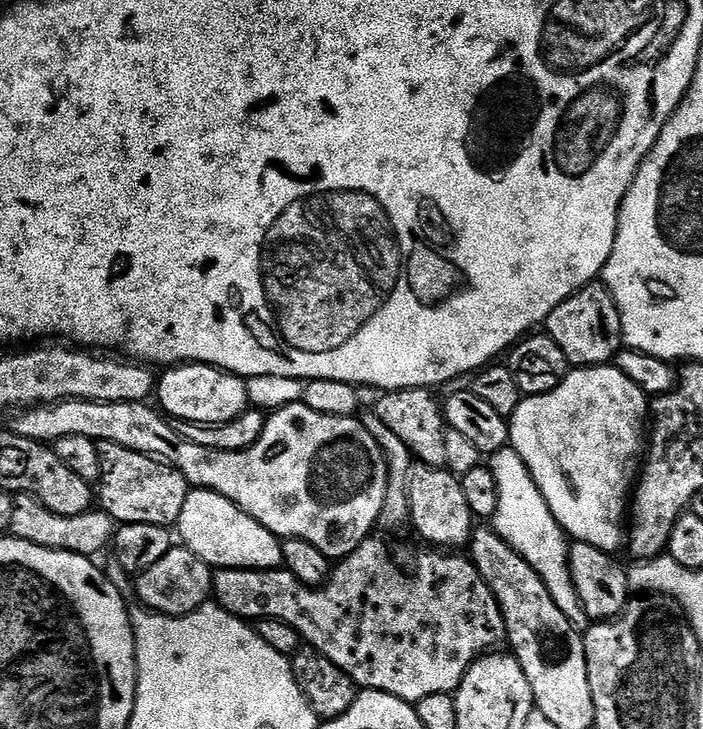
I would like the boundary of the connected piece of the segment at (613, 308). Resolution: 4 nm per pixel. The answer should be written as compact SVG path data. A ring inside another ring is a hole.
M602 282L587 284L575 292L562 306L555 308L547 318L546 334L558 342L558 350L566 354L569 365L577 368L608 366L625 347L622 318L618 306Z

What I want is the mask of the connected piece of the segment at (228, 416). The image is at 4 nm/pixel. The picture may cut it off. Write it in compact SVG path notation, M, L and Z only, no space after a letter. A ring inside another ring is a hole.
M181 364L169 367L165 372L168 373L159 377L154 396L155 399L160 399L159 407L172 420L195 424L225 424L249 411L247 383L232 372L226 372L223 368L211 368L208 364Z

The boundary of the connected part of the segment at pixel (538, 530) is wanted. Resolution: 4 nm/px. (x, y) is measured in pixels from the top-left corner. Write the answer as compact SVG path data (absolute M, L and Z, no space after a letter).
M505 446L502 450L491 453L490 460L494 482L498 482L498 510L494 517L496 532L507 544L514 546L514 550L518 550L518 554L522 554L522 558L526 558L530 566L534 566L542 582L546 582L546 590L550 590L558 610L566 614L568 621L575 628L587 629L590 621L570 578L569 537L554 518L550 506L546 506L546 498L542 498L534 478L512 447Z

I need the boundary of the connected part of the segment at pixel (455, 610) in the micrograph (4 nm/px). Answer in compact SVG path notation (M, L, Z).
M376 539L363 540L358 546L358 550L354 550L349 556L345 556L343 560L339 561L333 567L332 575L319 586L304 584L298 578L294 578L294 574L287 570L221 568L212 577L215 603L225 608L230 615L239 616L242 620L249 622L277 620L278 622L286 622L286 626L294 626L294 630L299 634L301 641L309 649L321 652L323 656L330 658L330 662L334 662L334 666L338 666L338 670L346 670L346 674L350 674L350 678L356 683L357 689L369 688L370 690L385 692L386 694L394 694L394 698L407 700L413 706L422 698L430 698L430 694L455 693L456 689L460 687L462 678L468 673L468 668L471 664L480 659L489 650L505 643L504 615L500 609L500 603L496 601L490 586L486 586L482 574L478 574L476 565L472 563L467 555L461 554L456 550L424 550L428 552L418 553L413 558L412 565L409 568L400 568L399 562L392 557L392 552L388 549L387 542Z

